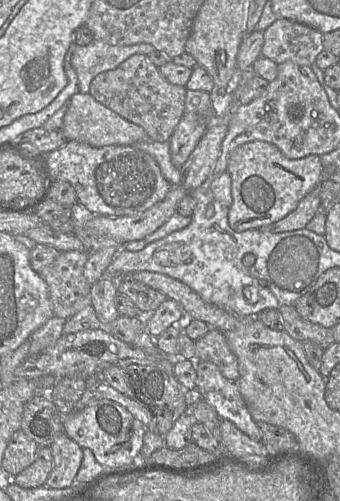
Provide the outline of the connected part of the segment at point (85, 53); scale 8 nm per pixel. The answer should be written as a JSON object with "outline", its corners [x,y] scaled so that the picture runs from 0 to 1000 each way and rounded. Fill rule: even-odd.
{"outline":[[[279,80],[256,92],[226,92],[212,112],[212,134],[229,152],[232,184],[259,186],[271,160],[294,146],[344,136],[359,124],[394,108],[435,110],[456,96],[432,86],[409,86],[382,92],[338,92],[297,80]]]}

